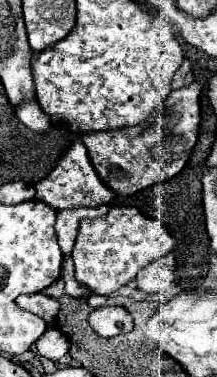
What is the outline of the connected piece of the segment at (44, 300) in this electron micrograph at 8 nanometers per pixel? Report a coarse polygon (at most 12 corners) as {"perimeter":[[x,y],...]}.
{"perimeter":[[41,292],[19,296],[23,310],[35,312],[47,324],[55,320],[59,302]]}

